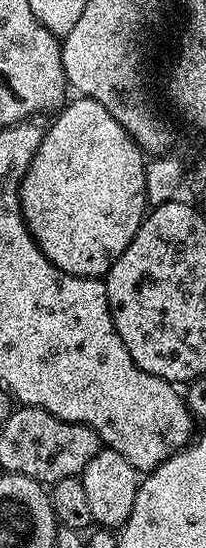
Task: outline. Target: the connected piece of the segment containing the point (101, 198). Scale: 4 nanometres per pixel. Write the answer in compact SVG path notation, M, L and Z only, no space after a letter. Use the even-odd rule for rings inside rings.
M82 95L76 96L74 99L68 100L63 108L58 110L53 119L55 122L51 126L49 124L46 126L43 142L37 147L29 171L23 176L23 181L19 184L19 206L23 209L23 218L33 235L33 239L41 247L43 254L58 269L71 273L74 277L94 277L99 279L110 271L111 264L117 257L121 256L125 251L125 247L129 247L133 235L137 235L144 216L148 212L149 206L147 204L147 192L145 191L147 161L145 160L143 148L128 135L125 127L121 127L121 123L117 123L117 119L113 119L113 115L109 115L109 111L105 111L105 107L101 107L101 103L91 101Z

